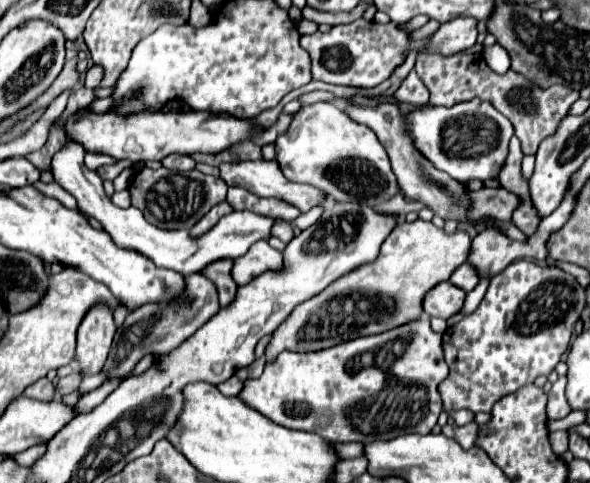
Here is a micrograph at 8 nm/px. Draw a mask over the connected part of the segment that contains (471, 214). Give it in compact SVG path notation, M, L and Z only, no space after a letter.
M484 186L478 192L468 192L468 196L470 196L470 206L466 212L468 224L476 224L486 214L502 220L510 220L514 206L518 206L518 198L504 188Z

